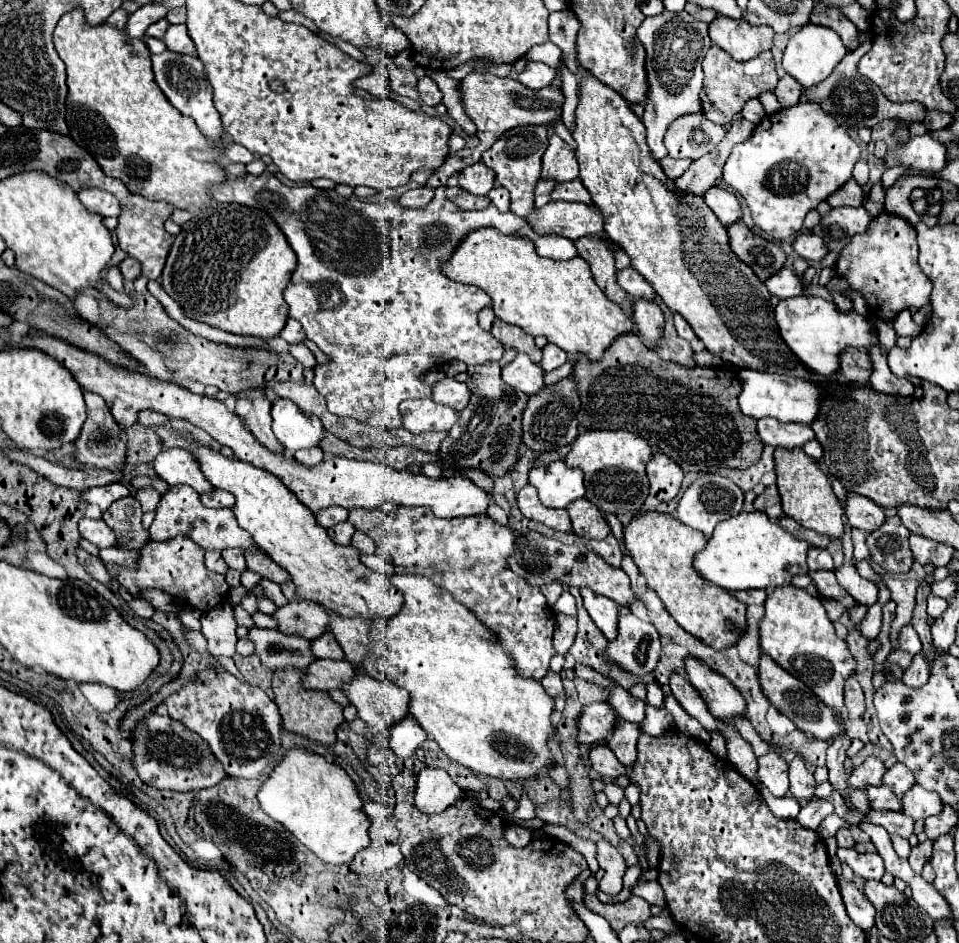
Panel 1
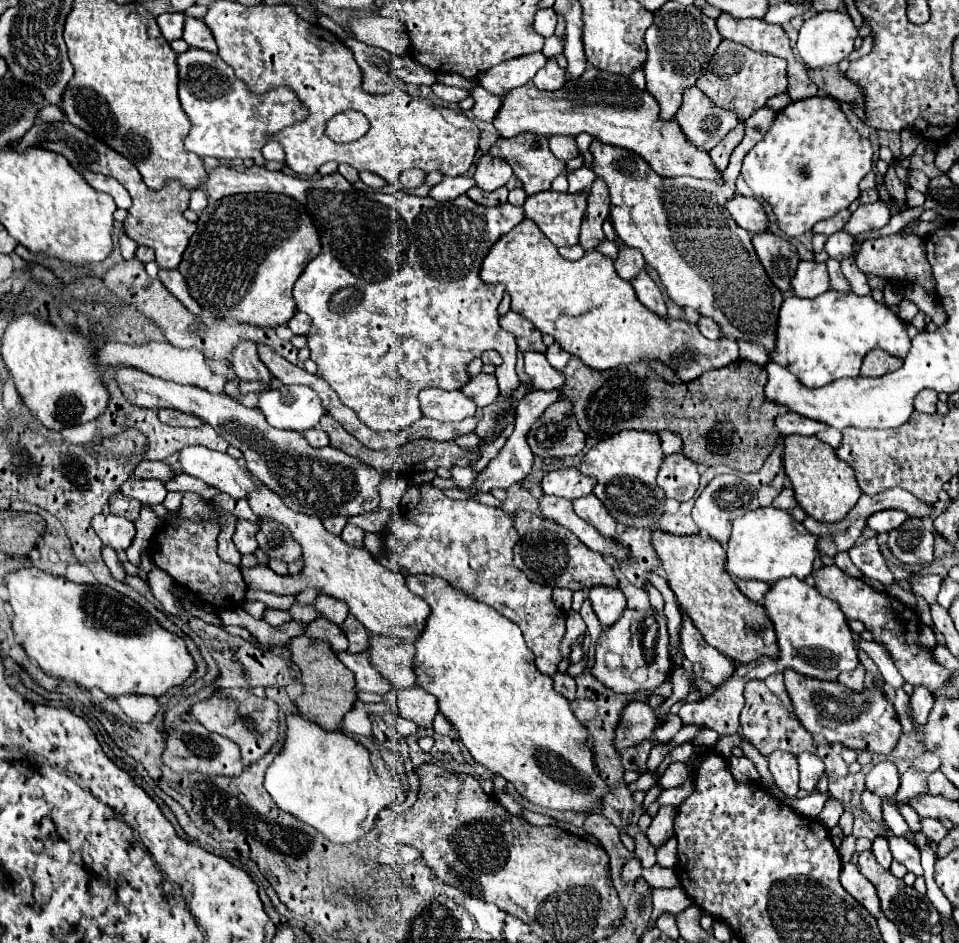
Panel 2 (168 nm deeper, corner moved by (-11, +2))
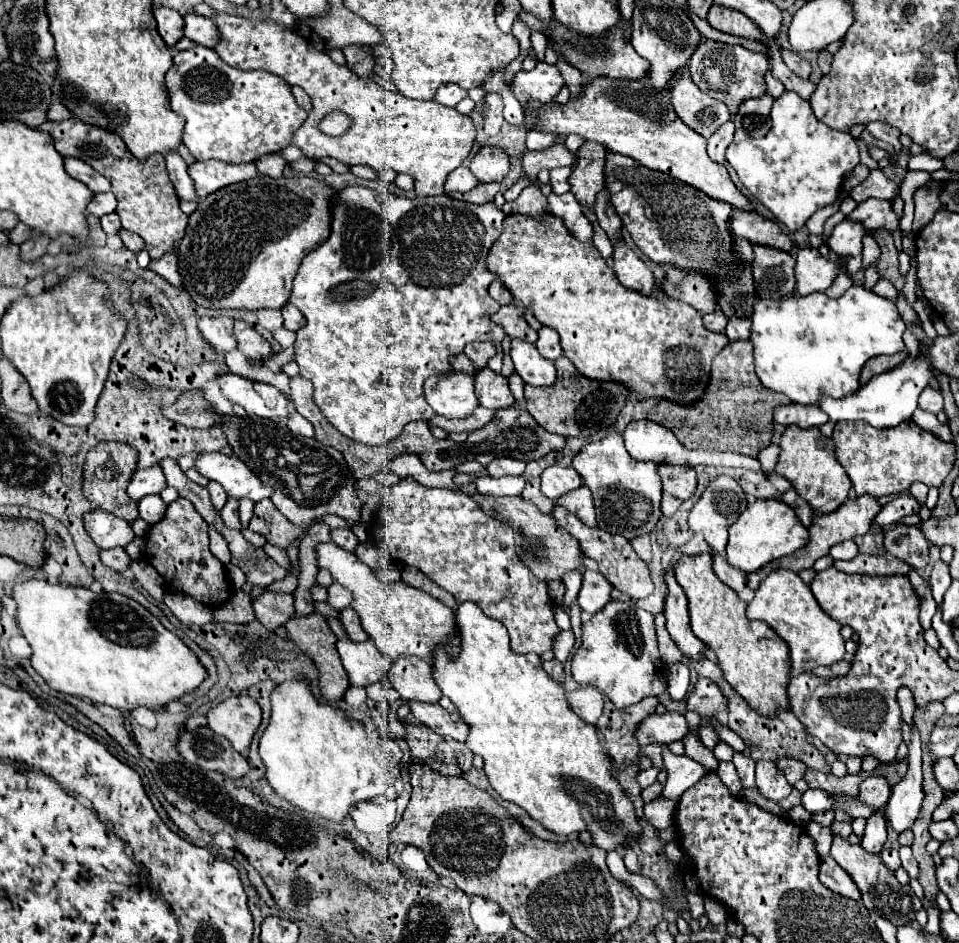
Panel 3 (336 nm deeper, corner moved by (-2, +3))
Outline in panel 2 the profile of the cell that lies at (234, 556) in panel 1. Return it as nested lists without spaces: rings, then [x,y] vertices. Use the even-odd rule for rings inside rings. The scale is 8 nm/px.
[[[238,519],[236,533],[234,533],[234,543],[236,543],[236,547],[240,549],[242,555],[254,553],[258,549],[258,543],[256,543],[256,537],[254,537],[256,531],[258,531],[258,523]]]

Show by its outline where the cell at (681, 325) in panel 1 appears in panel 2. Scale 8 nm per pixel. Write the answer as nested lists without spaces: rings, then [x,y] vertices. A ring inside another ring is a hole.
[[[700,317],[700,319],[698,319],[698,327],[700,327],[702,335],[708,337],[708,339],[718,339],[718,337],[722,335],[720,325],[718,325],[714,319],[710,319],[710,317]]]

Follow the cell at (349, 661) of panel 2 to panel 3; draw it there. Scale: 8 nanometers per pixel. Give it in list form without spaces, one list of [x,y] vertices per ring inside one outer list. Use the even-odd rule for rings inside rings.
[[[343,638],[337,642],[337,650],[339,650],[341,662],[349,674],[351,686],[365,688],[365,686],[381,680],[391,666],[391,658],[379,654],[377,646],[371,640],[351,642],[351,640]]]

